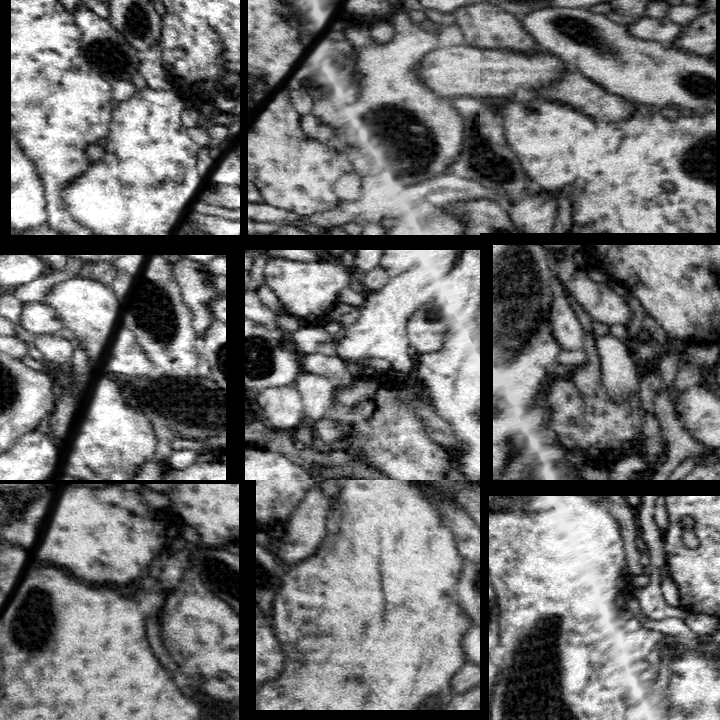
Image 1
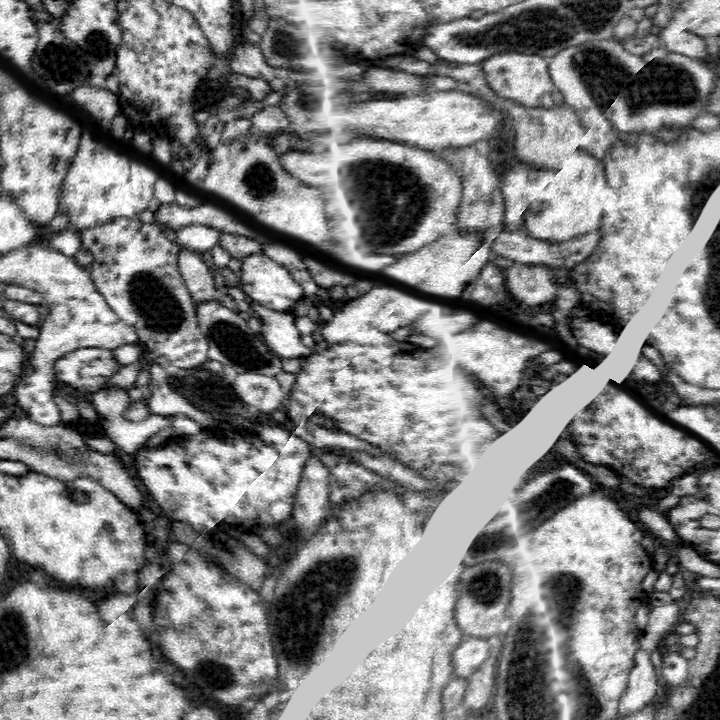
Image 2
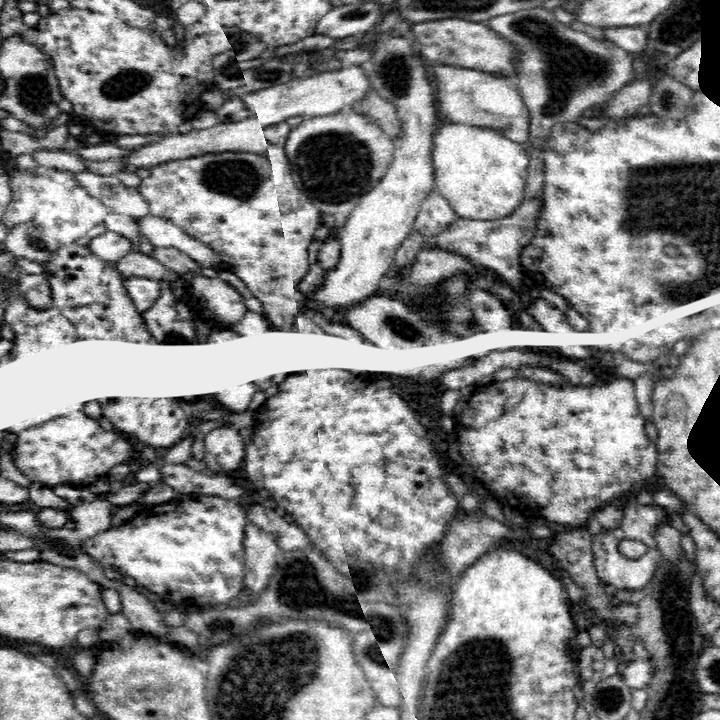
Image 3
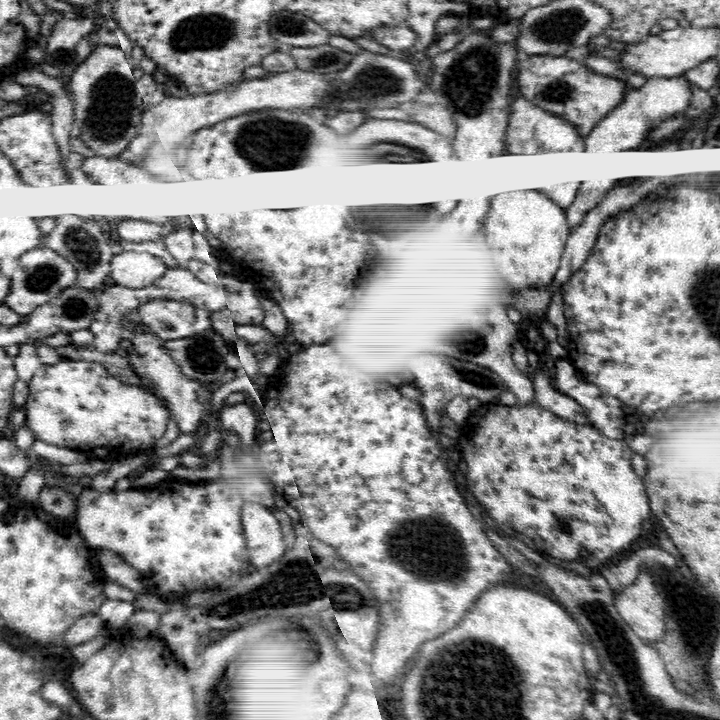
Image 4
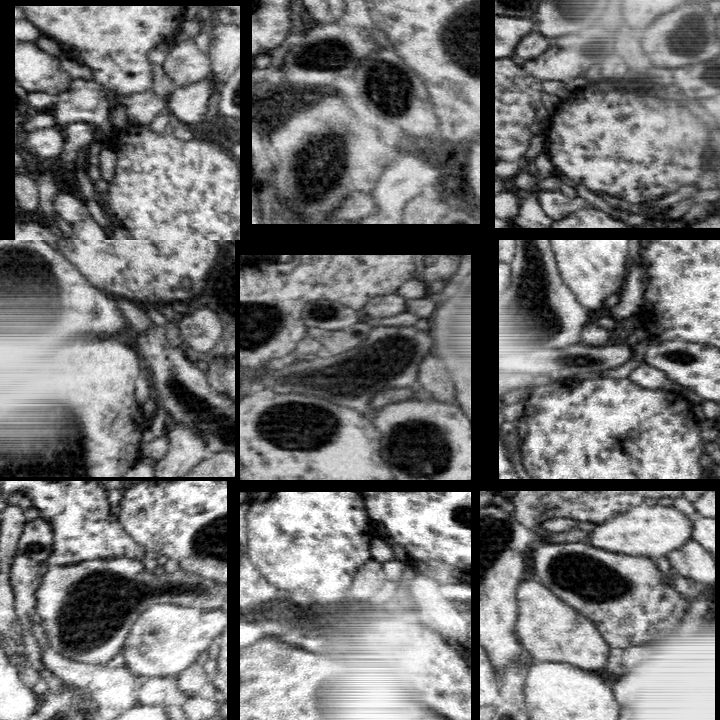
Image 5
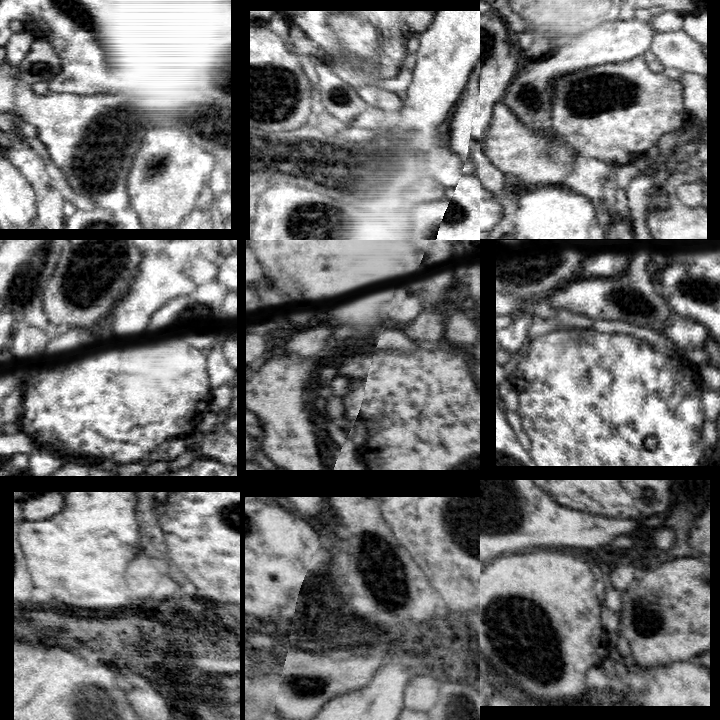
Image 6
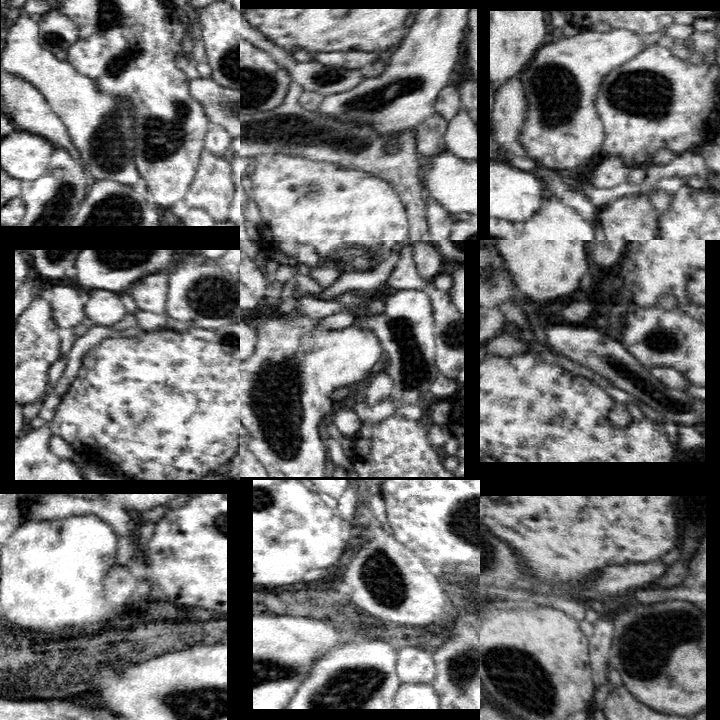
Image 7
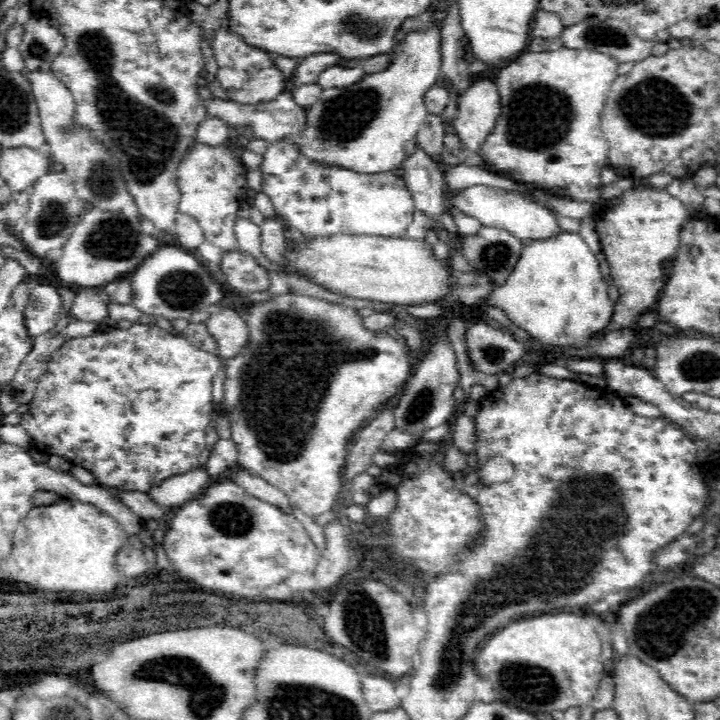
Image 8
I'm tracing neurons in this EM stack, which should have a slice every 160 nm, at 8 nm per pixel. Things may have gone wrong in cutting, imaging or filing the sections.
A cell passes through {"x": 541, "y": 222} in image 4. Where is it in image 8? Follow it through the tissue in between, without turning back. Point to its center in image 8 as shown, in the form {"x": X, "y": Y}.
{"x": 557, "y": 293}

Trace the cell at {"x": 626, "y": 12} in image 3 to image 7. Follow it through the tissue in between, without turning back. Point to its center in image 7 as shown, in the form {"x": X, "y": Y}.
{"x": 561, "y": 127}

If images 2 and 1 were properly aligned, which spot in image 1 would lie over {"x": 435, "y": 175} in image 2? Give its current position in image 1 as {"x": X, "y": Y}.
{"x": 440, "y": 120}

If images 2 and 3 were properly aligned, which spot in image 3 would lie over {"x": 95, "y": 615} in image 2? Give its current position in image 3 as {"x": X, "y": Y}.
{"x": 64, "y": 659}

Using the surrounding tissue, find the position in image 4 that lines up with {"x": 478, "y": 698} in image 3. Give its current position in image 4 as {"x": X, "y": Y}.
{"x": 480, "y": 689}

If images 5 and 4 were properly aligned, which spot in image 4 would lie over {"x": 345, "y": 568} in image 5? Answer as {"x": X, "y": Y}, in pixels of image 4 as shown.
{"x": 64, "y": 609}

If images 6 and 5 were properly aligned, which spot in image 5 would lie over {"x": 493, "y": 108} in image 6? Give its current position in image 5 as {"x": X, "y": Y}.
{"x": 505, "y": 583}

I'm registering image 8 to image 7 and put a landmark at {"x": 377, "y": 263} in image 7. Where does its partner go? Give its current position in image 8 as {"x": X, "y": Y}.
{"x": 394, "y": 276}

